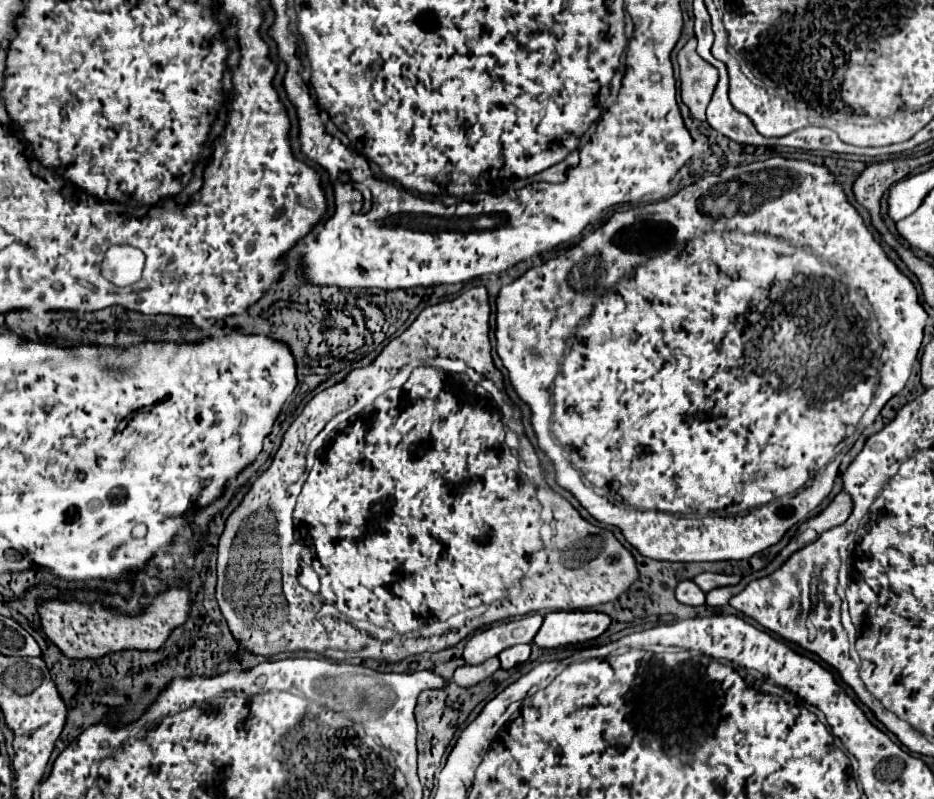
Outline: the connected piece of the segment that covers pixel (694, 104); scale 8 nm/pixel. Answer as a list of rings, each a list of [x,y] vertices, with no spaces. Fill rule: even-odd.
[[[695,38],[687,40],[677,56],[681,68],[681,100],[693,118],[705,120],[705,108],[717,84],[717,70],[695,52],[695,46]]]

